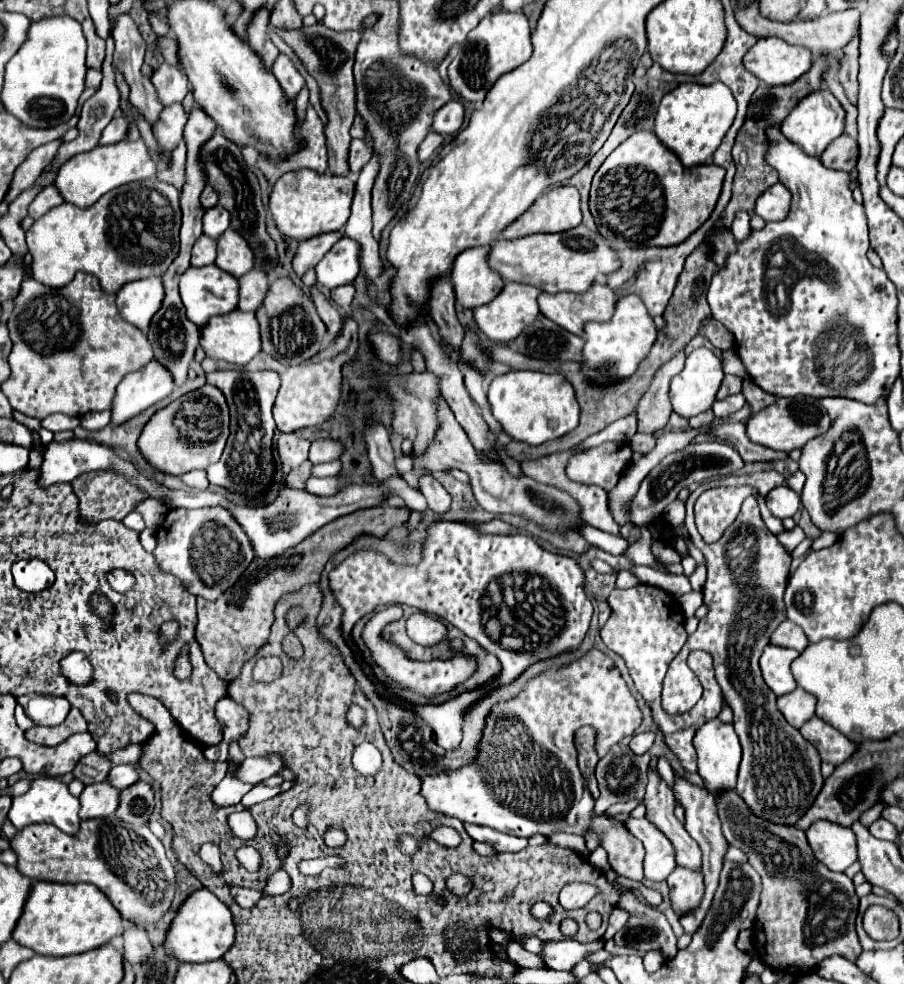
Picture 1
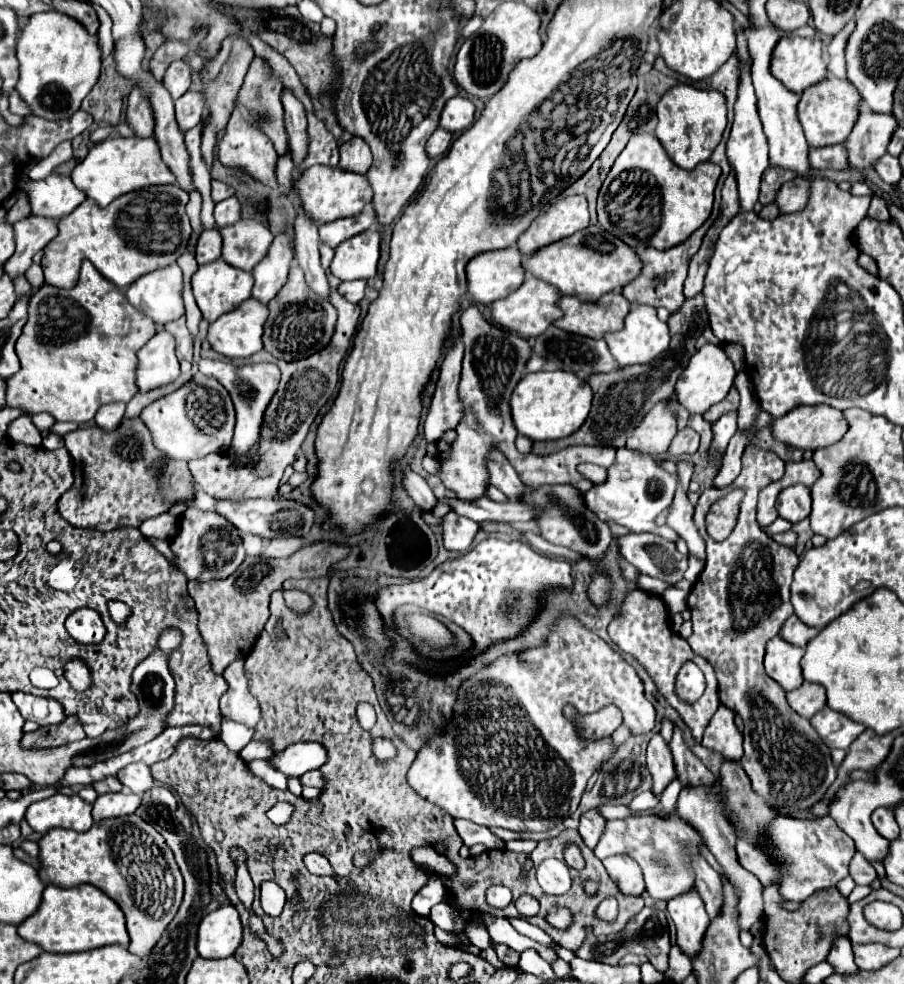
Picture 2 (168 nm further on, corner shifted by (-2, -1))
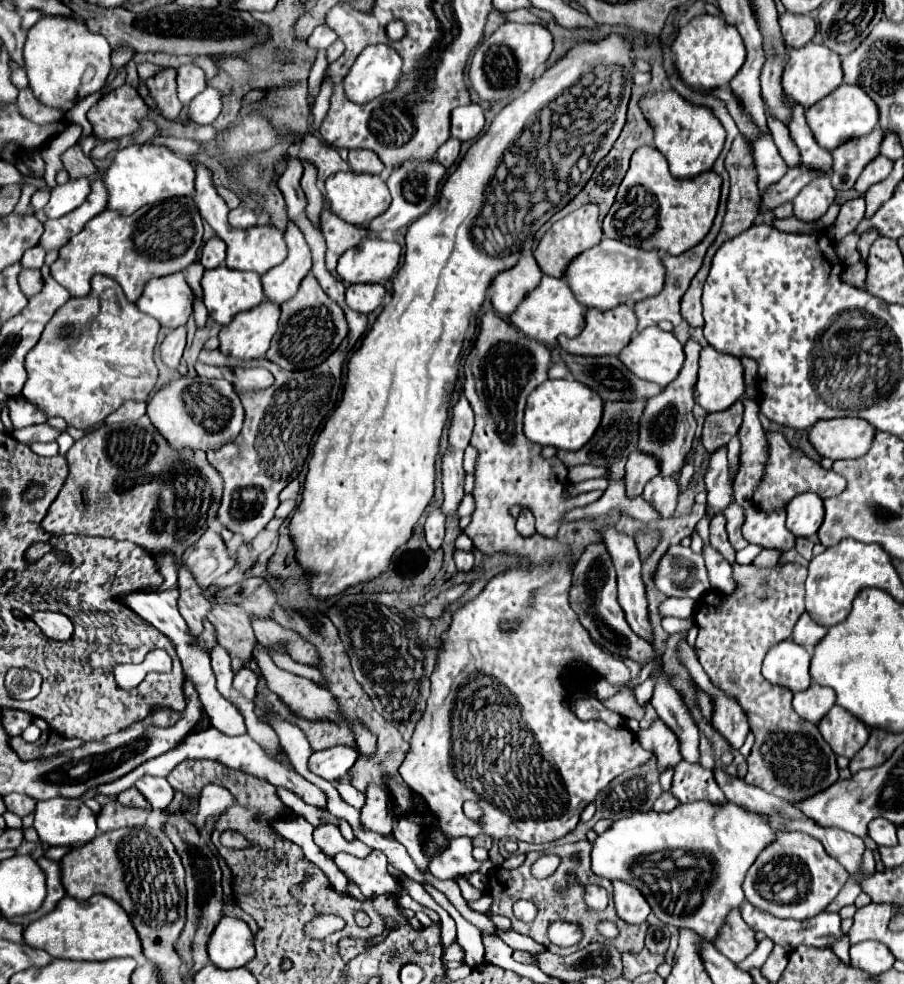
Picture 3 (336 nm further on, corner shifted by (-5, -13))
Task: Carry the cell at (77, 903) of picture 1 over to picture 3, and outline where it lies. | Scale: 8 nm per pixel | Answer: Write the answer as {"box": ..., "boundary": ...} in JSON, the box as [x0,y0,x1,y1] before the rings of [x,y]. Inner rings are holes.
{"box":[23,894,141,960],"boundary":[[[95,894],[85,902],[63,896],[51,912],[25,926],[23,940],[31,948],[45,950],[53,958],[67,960],[111,960],[121,956],[141,956],[141,942],[129,916],[115,900],[103,894]]]}

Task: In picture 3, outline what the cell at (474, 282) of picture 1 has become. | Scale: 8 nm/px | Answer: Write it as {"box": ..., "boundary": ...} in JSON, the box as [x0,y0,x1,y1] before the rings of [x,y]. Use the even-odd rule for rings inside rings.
{"box":[491,256,543,318],"boundary":[[[521,256],[513,268],[497,274],[497,278],[491,282],[491,304],[495,312],[499,312],[503,318],[515,312],[519,302],[537,288],[541,280],[539,276],[543,274],[539,272],[533,256]]]}

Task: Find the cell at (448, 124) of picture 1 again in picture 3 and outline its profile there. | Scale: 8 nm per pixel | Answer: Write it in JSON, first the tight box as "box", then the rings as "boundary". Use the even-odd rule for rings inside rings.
{"box":[451,104,483,140],"boundary":[[[467,104],[451,112],[451,136],[457,140],[475,140],[483,130],[483,110],[479,104]]]}

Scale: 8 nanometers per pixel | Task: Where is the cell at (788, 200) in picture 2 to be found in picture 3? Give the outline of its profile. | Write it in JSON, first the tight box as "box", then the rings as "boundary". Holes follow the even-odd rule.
{"box":[793,176,835,222],"boundary":[[[819,176],[807,184],[793,200],[793,216],[803,222],[819,220],[835,200],[835,188],[829,176]]]}

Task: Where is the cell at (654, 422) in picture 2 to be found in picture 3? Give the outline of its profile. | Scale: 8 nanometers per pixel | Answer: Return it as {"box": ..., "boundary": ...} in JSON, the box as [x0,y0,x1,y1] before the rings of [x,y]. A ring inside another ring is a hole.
{"box":[625,452,659,496],"boundary":[[[633,452],[627,458],[625,466],[625,480],[627,480],[627,494],[629,496],[639,496],[643,492],[643,486],[659,474],[657,470],[657,458],[649,458],[647,454]]]}

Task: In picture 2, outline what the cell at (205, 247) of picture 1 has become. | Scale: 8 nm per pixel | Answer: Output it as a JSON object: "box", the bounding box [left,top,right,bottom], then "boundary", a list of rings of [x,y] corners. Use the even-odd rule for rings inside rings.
{"box":[196,228,222,264],"boundary":[[[216,228],[212,230],[204,230],[198,246],[196,246],[196,262],[198,264],[208,264],[216,258],[220,258],[220,250],[222,250],[222,236]]]}

